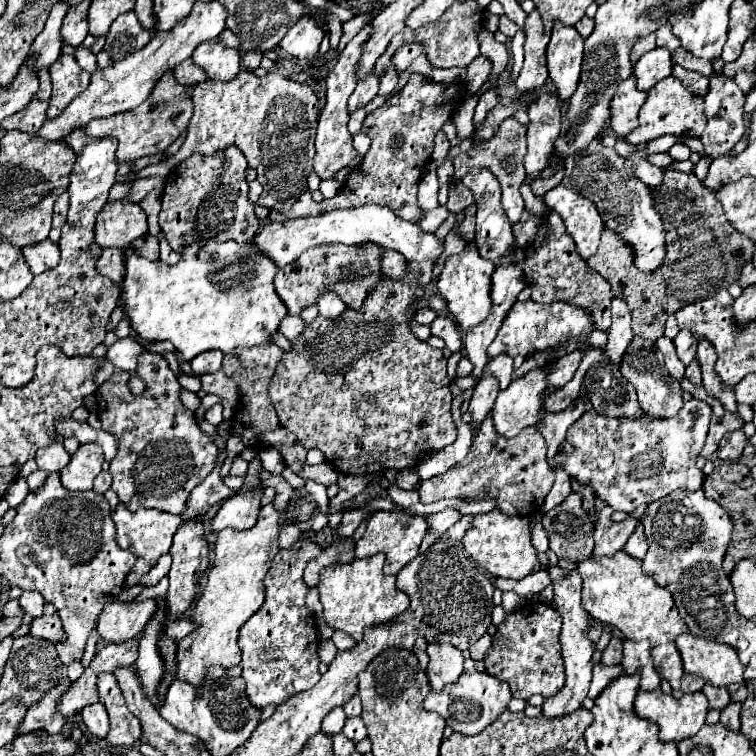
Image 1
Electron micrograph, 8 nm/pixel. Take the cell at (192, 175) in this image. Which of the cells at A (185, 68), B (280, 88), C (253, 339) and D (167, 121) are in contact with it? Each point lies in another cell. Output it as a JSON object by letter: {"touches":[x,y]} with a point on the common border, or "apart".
{"A":"apart","B":{"touches":[218,150]},"C":{"touches":[215,240]},"D":"apart"}

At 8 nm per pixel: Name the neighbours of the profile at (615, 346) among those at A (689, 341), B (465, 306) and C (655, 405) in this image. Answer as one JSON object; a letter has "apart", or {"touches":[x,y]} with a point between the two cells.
{"A":"apart","B":"apart","C":{"touches":[625,349]}}

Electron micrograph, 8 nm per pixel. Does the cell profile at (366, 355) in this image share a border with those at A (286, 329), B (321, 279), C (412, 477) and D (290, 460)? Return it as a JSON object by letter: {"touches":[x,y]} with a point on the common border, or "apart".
{"A":{"touches":[299,333]},"B":{"touches":[365,297]},"C":{"touches":[407,468]},"D":{"touches":[275,409]}}

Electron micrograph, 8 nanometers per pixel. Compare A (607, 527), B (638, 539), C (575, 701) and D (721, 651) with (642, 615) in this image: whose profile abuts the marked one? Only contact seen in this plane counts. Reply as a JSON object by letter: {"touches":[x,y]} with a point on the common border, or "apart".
{"A":{"touches":[605,556]},"B":{"touches":[631,555]},"C":{"touches":[580,595]},"D":{"touches":[679,651]}}

